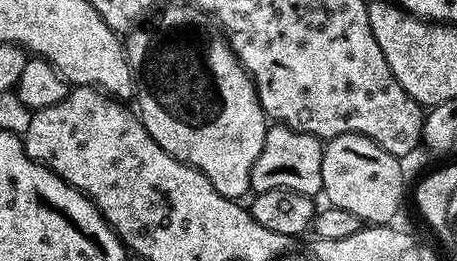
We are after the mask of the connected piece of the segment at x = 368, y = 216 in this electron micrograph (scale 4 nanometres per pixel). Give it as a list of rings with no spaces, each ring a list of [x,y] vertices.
[[[345,133],[340,137],[329,138],[322,151],[322,193],[329,204],[358,217],[359,222],[370,225],[384,225],[393,222],[398,208],[402,205],[402,192],[406,181],[402,178],[403,162],[388,151],[381,149],[375,141],[362,137],[359,133]]]

